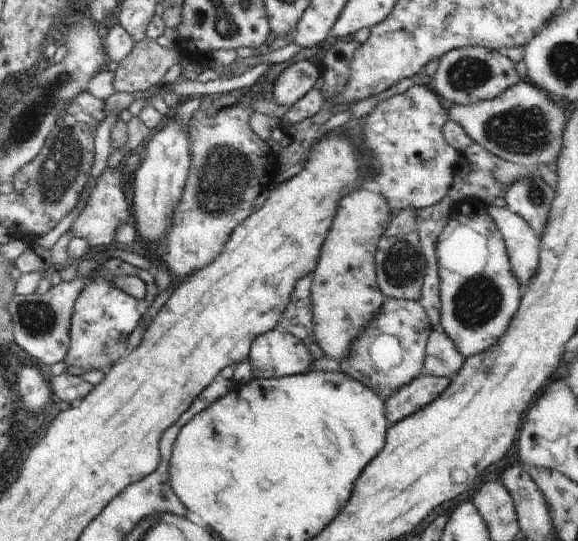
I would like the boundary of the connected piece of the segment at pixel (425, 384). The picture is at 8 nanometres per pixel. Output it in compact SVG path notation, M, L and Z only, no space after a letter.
M421 375L384 399L386 418L392 425L435 401L449 387L452 377Z

